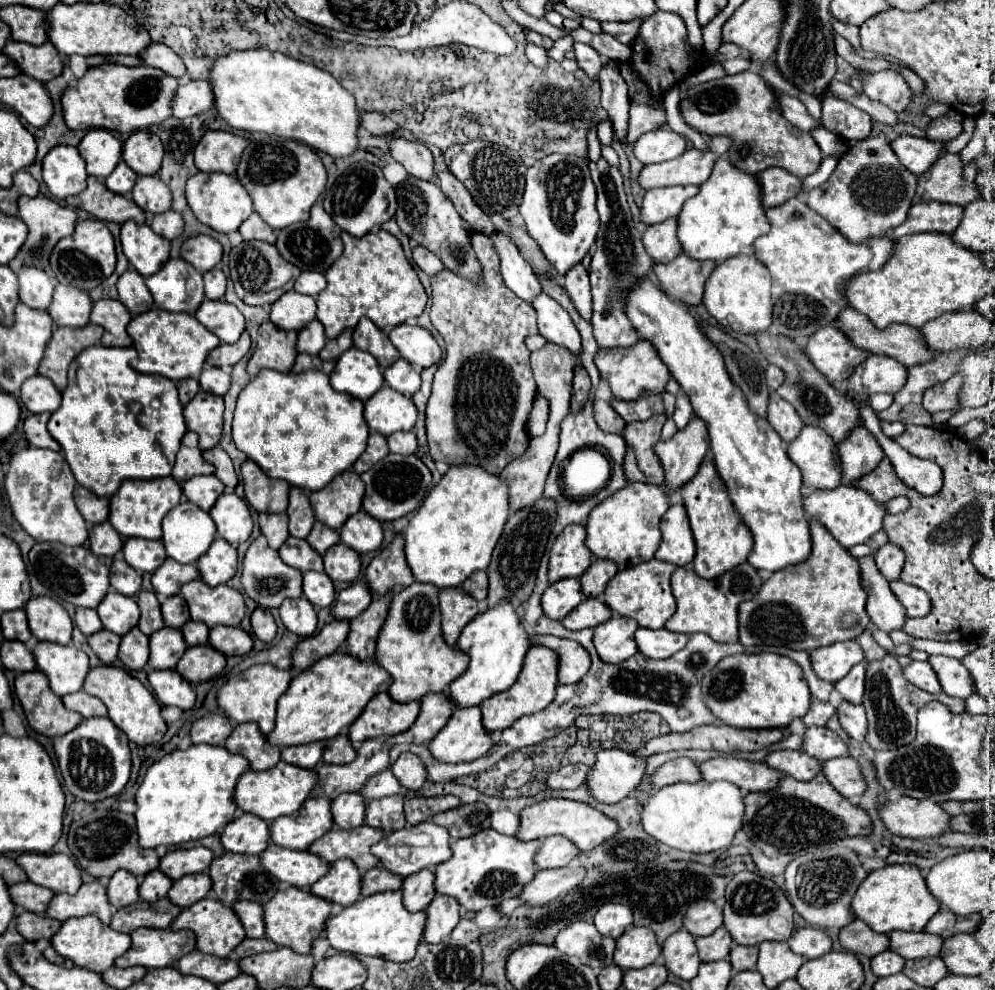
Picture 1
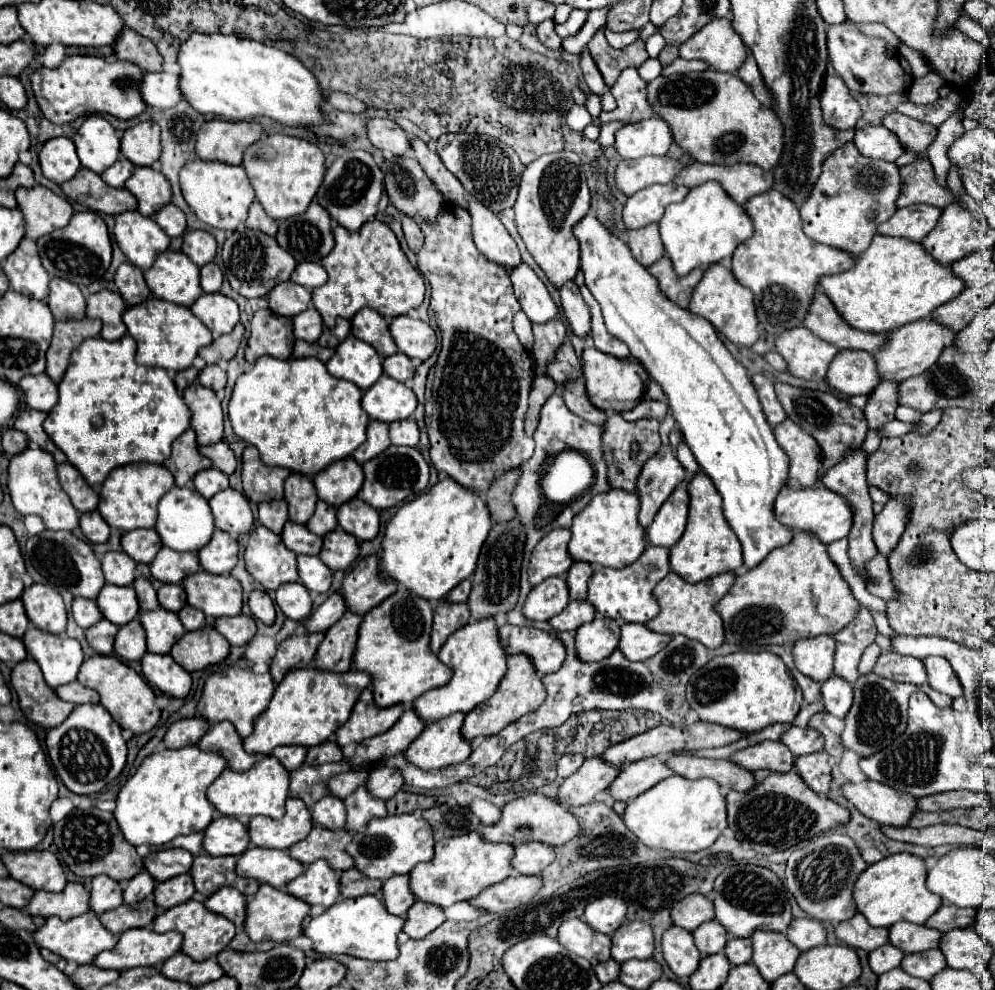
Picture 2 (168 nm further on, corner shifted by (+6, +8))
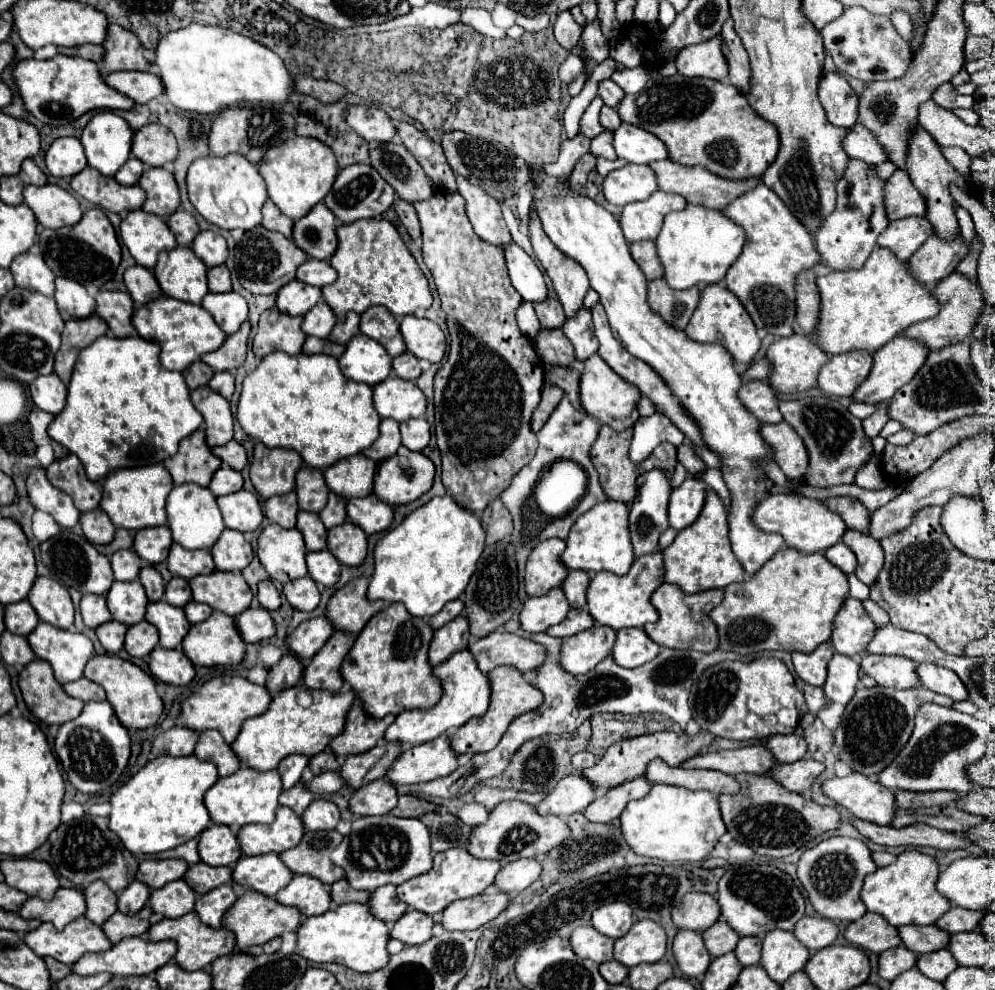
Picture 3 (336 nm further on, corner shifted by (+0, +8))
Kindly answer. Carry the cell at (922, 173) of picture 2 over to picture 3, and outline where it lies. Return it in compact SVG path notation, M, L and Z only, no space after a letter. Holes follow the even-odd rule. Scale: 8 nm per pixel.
M897 169L887 179L885 207L887 207L887 217L891 221L925 213L923 197L919 197L919 191L915 189L915 185L911 185L909 173L905 169Z

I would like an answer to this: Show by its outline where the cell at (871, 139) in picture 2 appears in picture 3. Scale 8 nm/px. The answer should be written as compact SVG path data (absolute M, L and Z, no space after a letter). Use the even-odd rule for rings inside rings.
M859 123L851 127L849 135L843 141L843 147L849 157L861 159L871 165L881 165L889 159L889 153L883 147L883 143L867 127L863 127Z

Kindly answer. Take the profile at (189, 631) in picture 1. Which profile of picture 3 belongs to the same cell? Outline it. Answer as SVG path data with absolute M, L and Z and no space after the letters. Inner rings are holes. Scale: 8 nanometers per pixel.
M189 601L189 603L185 605L185 615L187 615L187 619L189 619L191 625L205 621L211 613L213 613L213 609L209 609L207 605L197 603L197 601Z

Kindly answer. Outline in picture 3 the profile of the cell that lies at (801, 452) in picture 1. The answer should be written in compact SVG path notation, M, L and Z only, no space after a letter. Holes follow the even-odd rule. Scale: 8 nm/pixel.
M785 421L777 425L761 425L761 435L763 439L775 449L775 463L785 471L789 479L793 481L803 481L805 471L807 471L807 447L803 445L803 439L791 425Z

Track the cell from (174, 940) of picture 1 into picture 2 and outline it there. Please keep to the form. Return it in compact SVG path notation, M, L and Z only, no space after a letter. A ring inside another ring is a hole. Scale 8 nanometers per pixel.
M131 929L121 933L117 945L95 957L99 969L127 971L133 967L159 967L181 949L181 933L155 933L153 929Z

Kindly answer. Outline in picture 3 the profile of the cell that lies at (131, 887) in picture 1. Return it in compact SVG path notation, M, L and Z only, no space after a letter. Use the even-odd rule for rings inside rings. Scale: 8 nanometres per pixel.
M95 881L87 889L83 889L87 911L85 917L97 925L103 925L117 911L117 893L107 889L105 881Z

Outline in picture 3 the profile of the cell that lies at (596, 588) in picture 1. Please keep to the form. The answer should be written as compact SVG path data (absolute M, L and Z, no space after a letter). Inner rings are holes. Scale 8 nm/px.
M569 571L567 579L563 581L563 591L567 595L567 601L571 607L585 609L587 607L587 585L589 585L589 573L583 571Z

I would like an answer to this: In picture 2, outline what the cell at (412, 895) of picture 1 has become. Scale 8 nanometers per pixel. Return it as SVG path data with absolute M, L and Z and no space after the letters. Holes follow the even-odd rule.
M389 877L381 887L381 901L391 915L405 915L413 905L413 895L409 893L409 877Z

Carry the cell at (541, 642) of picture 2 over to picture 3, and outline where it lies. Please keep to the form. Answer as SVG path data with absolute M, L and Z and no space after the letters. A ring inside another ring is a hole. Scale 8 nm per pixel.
M493 631L487 637L473 641L469 649L483 673L493 671L497 665L513 665L527 673L537 669L547 655L543 645L507 631Z

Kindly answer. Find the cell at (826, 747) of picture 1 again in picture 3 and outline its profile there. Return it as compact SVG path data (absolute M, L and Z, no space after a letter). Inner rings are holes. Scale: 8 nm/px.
M773 735L769 737L767 745L765 745L779 763L793 763L799 761L807 755L807 741L803 741L801 735Z

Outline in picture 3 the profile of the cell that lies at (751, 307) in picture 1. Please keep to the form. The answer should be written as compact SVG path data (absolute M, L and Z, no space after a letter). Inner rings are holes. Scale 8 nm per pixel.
M723 283L707 285L701 291L699 305L697 305L689 325L685 327L685 333L695 341L723 345L737 363L745 363L745 365L749 365L753 361L755 353L761 347L761 339L757 335L755 323L751 321L751 317L747 317L743 305L739 305L739 301L735 301L735 295L727 293L727 287Z

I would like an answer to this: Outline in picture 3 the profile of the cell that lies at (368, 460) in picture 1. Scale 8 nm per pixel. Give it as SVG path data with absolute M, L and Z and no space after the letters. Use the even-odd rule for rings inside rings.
M383 419L379 425L379 439L363 451L365 457L371 457L375 463L391 457L397 453L401 445L401 435L399 435L399 423L393 419Z

